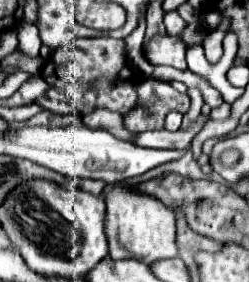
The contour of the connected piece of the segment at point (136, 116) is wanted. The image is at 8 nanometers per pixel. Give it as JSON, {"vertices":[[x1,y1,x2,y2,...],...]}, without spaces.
{"vertices":[[143,80,137,84,139,104,125,116,127,130,139,134,147,130,161,130,163,120,169,112,177,110,185,114,191,106,187,94,177,92,173,86,161,80]]}

